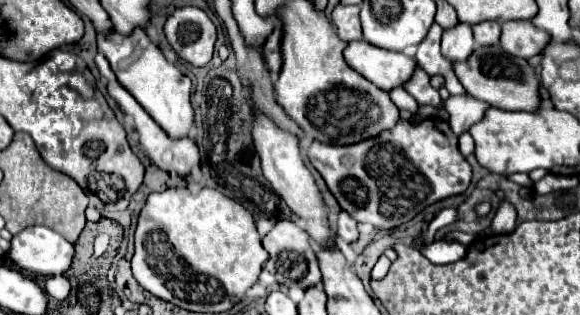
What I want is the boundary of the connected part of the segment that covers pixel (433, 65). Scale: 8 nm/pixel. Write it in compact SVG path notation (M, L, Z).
M433 23L431 31L427 33L427 37L417 45L417 53L415 59L417 64L429 75L443 75L445 77L445 89L451 95L463 95L463 85L459 83L459 79L455 77L452 66L443 59L441 55L441 37L443 29L439 27L439 23Z

